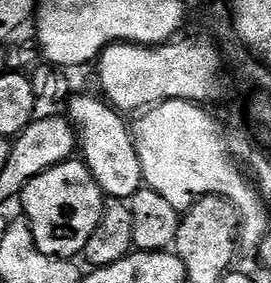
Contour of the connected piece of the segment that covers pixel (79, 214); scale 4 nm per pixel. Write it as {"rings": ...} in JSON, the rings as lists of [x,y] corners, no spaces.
{"rings":[[[71,159],[36,175],[31,179],[20,194],[20,202],[25,220],[30,222],[30,230],[44,255],[53,257],[65,257],[74,259],[85,254],[88,239],[92,239],[92,231],[96,231],[96,223],[102,218],[102,208],[105,207],[107,198],[104,196],[101,187],[93,177],[92,171],[82,159]]]}

